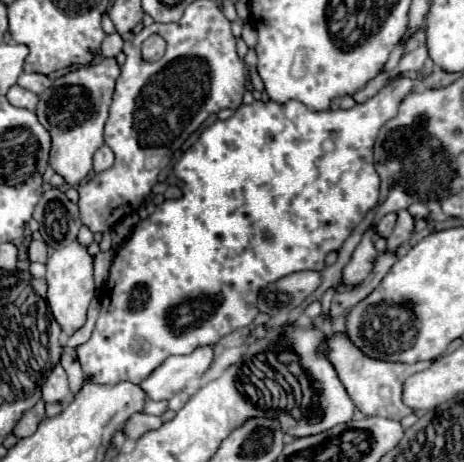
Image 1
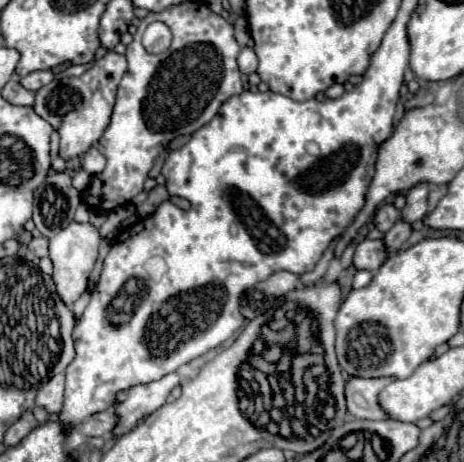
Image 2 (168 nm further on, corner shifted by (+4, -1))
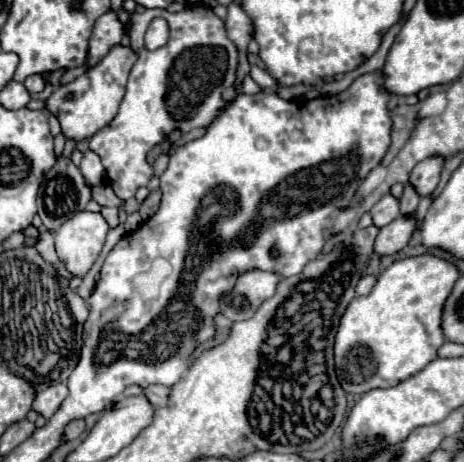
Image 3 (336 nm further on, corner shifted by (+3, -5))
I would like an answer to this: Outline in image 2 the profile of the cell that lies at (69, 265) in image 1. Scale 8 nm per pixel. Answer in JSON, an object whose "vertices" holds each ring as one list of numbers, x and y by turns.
{"vertices":[[71,222,67,228,63,228,57,236,53,236,49,240,49,258,53,262,53,280,55,280,57,292,65,304,73,304,87,290,87,278,97,260,99,244,101,244,101,234,89,222]]}

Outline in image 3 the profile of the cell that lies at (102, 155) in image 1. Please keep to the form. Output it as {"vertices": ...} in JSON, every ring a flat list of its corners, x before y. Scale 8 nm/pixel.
{"vertices":[[92,150,84,152,80,170,82,170,82,174,84,174,84,178,86,178,88,184,98,186,98,184,104,182,104,166,102,166,102,160,100,160,100,156,94,154]]}

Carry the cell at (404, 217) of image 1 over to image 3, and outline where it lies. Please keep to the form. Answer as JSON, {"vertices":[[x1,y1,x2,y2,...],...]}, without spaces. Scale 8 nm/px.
{"vertices":[[432,156,416,164,416,168,410,174,410,184,420,192,420,196,430,196,440,180,440,170,444,166,444,158]]}

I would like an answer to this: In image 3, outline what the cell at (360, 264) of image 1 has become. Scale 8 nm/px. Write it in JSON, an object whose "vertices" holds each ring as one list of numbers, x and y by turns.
{"vertices":[[396,218,394,222,390,222,388,226,384,226,378,236,376,236,376,244,374,244,374,254,376,256,394,256,398,254,410,240,412,232,414,232,414,218]]}

